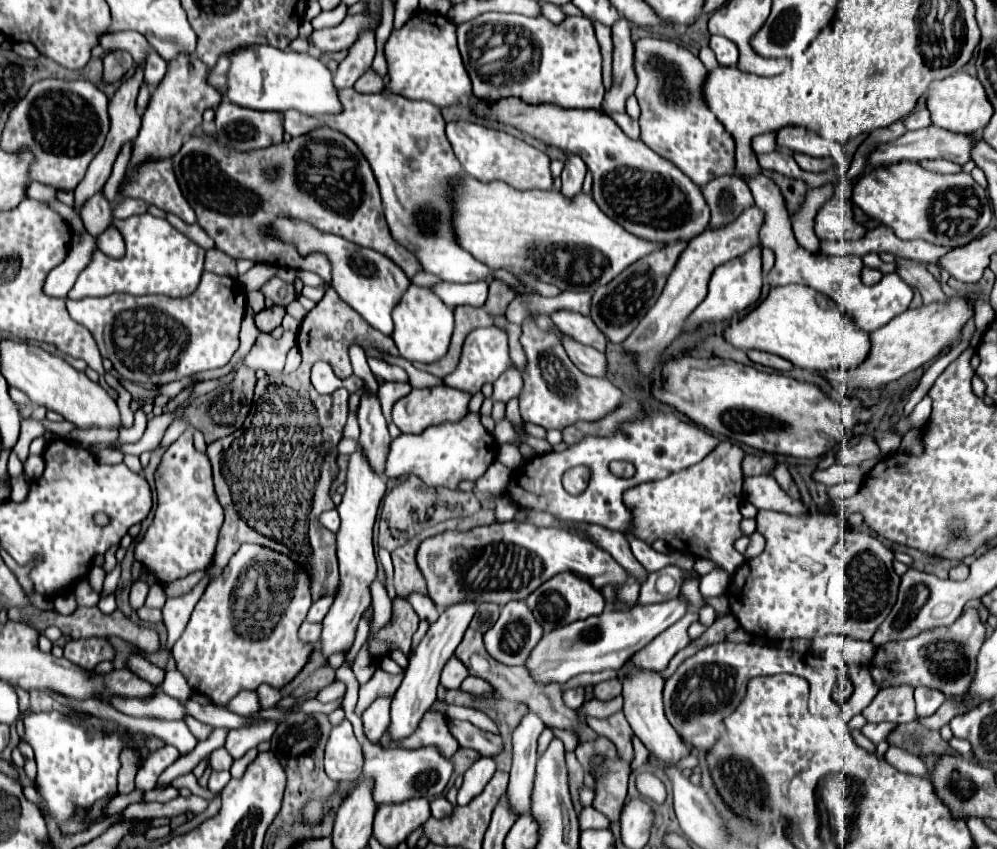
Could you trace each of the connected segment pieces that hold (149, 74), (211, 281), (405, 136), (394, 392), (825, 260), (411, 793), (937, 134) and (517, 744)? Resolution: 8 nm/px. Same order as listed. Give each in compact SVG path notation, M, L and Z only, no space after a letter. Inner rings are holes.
M153 50L149 55L145 65L145 82L155 88L161 78L163 78L163 72L167 72L167 62Z
M203 272L201 282L197 290L187 296L187 298L169 298L169 296L131 296L131 294L109 294L101 298L83 298L83 300L67 300L67 310L71 318L93 334L99 352L107 356L113 362L113 368L117 370L119 376L135 382L135 384L149 384L149 386L161 386L171 380L181 380L185 376L191 376L201 370L211 370L211 368L223 368L229 364L233 354L239 348L239 326L243 320L245 312L245 290L241 282L233 282L229 276L215 276L211 272ZM125 310L135 310L135 322L127 322L129 326L129 342L113 338L113 334L119 334L115 330L115 324L125 324L125 322L115 322L115 318L125 312Z
M345 88L337 90L337 96L343 110L339 114L321 116L321 122L347 134L369 160L381 188L389 230L399 244L409 246L409 250L417 254L425 272L431 272L445 282L459 284L493 278L509 286L517 296L535 294L531 288L523 286L515 274L491 270L455 244L451 230L449 180L461 172L461 164L445 136L441 108L431 102L403 98L387 88L377 94L357 94L353 88Z
M385 382L381 388L379 388L379 402L381 402L383 415L387 421L391 421L391 409L393 404L407 396L411 392L411 386L409 382Z
M755 176L747 180L757 208L763 212L763 226L759 230L759 240L761 246L769 246L775 250L775 266L767 274L767 282L771 286L785 286L785 284L805 284L815 288L817 292L829 296L839 312L847 314L855 326L863 332L873 332L879 326L885 326L895 314L901 314L909 308L913 300L913 288L907 286L899 274L887 274L883 276L881 284L875 286L865 286L861 282L861 270L863 270L863 260L859 256L827 256L827 254L813 254L805 250L803 246L797 244L793 230L791 230L791 220L789 220L789 210L787 202L775 182L767 176Z
M344 662L335 671L335 678L347 685L347 692L342 702L345 718L352 723L355 736L361 744L364 754L363 772L361 772L359 780L367 780L369 778L373 782L373 790L371 792L373 792L375 806L401 804L401 802L411 800L411 798L425 798L425 794L439 796L445 790L445 786L447 786L447 782L449 782L449 778L453 774L453 764L447 758L443 758L435 748L419 748L419 750L395 748L395 750L383 750L381 746L369 744L363 733L361 717L354 713L358 701L359 683L347 662Z
M927 126L927 128L915 130L915 132L905 132L903 136L899 136L893 142L879 144L867 156L867 164L869 166L881 166L881 164L893 164L893 162L899 162L899 160L921 162L921 160L937 160L937 158L945 158L945 160L957 162L961 166L967 164L971 160L971 140L963 134L953 134L953 132L937 128L937 126Z
M529 712L513 732L513 768L505 796L511 812L519 816L531 812L531 790L537 764L537 738L543 728L545 724Z

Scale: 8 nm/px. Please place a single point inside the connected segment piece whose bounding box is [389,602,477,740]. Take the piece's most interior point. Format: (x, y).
(418, 691)

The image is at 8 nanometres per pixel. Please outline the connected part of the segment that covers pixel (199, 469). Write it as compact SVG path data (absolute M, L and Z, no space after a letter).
M193 428L183 432L163 452L155 470L155 490L155 518L135 546L135 560L139 560L159 584L167 584L207 568L215 556L217 536L223 524L223 508L215 496L211 464L205 452L195 450Z

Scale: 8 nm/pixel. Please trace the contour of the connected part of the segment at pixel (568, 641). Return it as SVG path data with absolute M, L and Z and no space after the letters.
M677 596L673 600L659 602L659 604L633 606L629 612L605 610L599 616L571 622L567 626L555 628L549 634L543 634L543 636L561 636L561 650L557 652L555 646L551 650L551 646L547 646L549 640L543 638L541 644L535 646L535 650L531 652L531 658L527 660L527 668L531 676L543 684L547 682L563 684L569 678L583 672L601 672L607 668L619 670L635 652L645 648L655 636L659 636L679 618L683 618L687 610L689 610L689 600L685 596Z

